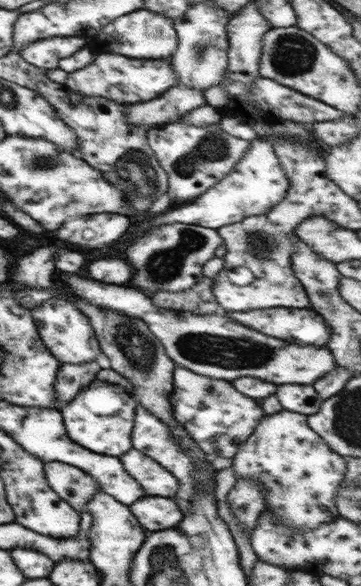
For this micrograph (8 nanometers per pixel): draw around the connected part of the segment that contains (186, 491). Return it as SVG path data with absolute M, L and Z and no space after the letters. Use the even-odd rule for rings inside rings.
M137 407L135 413L133 447L145 453L147 457L155 459L169 473L173 473L179 481L177 489L179 499L189 500L191 495L196 494L194 491L196 483L193 483L196 473L192 459L171 435L169 426L152 413L145 411L143 407Z

